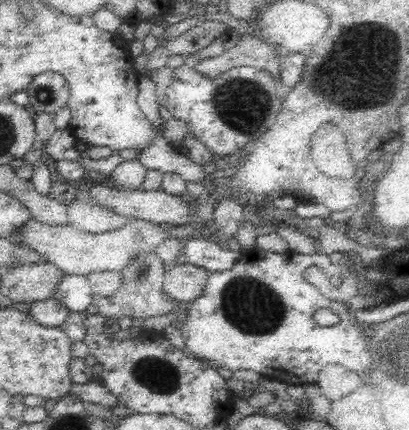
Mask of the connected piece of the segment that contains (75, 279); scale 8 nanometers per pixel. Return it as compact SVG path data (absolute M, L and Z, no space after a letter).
M65 275L52 297L57 298L72 312L86 315L93 311L95 294L91 291L91 284L86 277Z

